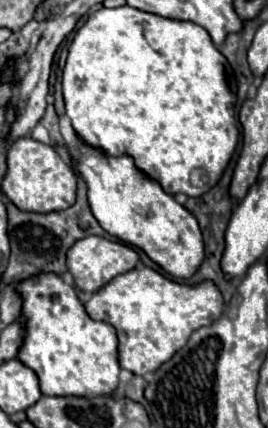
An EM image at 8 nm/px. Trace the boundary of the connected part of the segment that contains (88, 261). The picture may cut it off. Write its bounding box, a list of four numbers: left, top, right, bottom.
[68,236,140,292]

